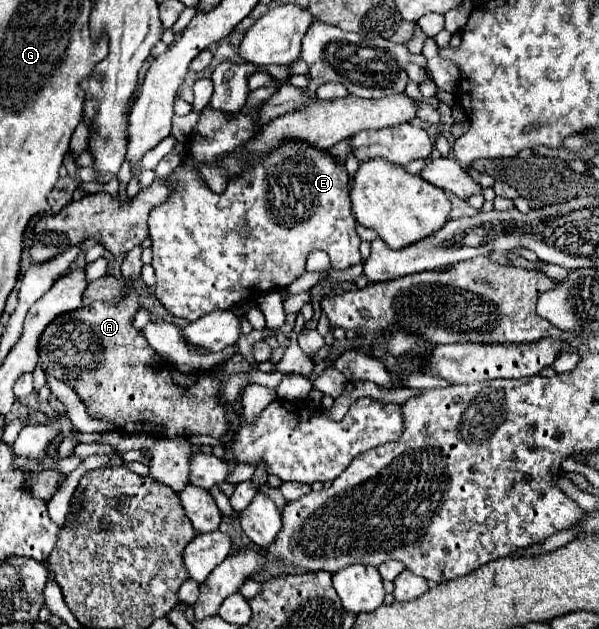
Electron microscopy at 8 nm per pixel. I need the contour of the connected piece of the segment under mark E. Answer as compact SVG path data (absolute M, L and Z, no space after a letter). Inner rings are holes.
M206 106L192 132L190 156L178 166L178 178L186 178L184 186L178 186L170 202L158 206L148 220L154 252L152 268L156 270L156 298L170 314L190 322L214 310L228 310L244 298L290 286L306 272L306 258L312 250L324 250L334 270L346 270L362 262L358 252L360 238L354 228L356 220L350 208L346 168L324 150L310 150L310 146L278 146L262 166L254 166L250 174L234 178L224 194L210 194L194 174L186 174L186 162L214 162L218 154L228 154L234 146L246 142L246 138L254 138L258 130L254 126L254 114L258 114L258 108L248 116L236 114L230 118Z

